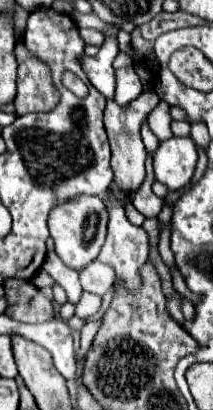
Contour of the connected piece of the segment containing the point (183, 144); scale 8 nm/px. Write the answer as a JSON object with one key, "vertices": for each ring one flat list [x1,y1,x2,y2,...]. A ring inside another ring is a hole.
{"vertices":[[169,138,159,142,159,148,153,158,155,178,165,184,169,190,185,188,195,172,197,148,191,138]]}

